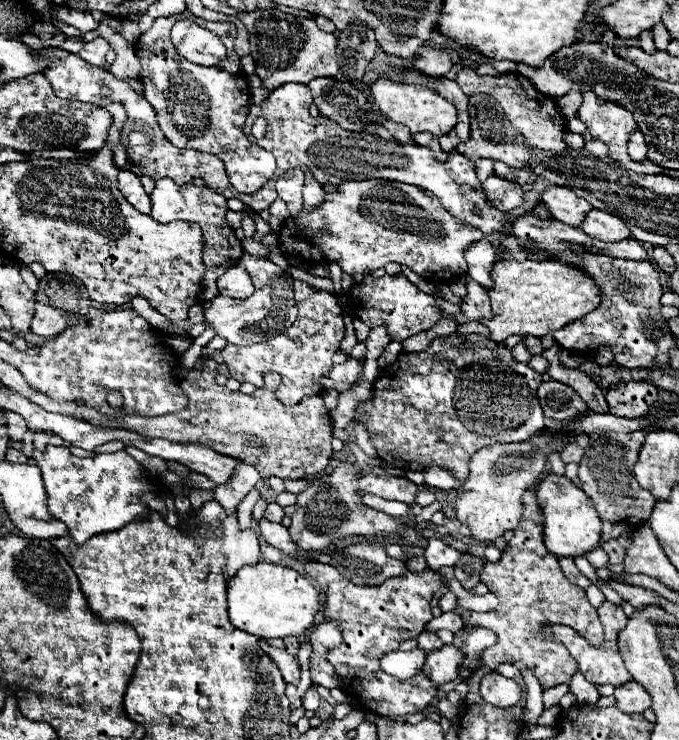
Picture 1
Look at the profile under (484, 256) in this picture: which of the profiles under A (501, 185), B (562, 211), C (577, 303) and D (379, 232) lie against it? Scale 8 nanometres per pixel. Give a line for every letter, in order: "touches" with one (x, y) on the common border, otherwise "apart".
A: apart
B: apart
C: touches (491, 277)
D: touches (465, 257)

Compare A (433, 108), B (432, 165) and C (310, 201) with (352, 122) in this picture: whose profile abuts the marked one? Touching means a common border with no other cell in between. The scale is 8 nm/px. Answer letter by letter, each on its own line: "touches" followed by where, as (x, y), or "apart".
A: touches (392, 120)
B: touches (340, 126)
C: apart

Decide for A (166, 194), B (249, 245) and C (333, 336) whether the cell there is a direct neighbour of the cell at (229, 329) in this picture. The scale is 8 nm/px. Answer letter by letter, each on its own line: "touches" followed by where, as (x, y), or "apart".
A: touches (209, 299)
B: touches (256, 256)
C: touches (279, 333)

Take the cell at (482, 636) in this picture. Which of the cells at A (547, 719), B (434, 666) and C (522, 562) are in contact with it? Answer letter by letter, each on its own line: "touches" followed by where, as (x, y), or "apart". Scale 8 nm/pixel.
A: apart
B: touches (460, 651)
C: touches (491, 645)

